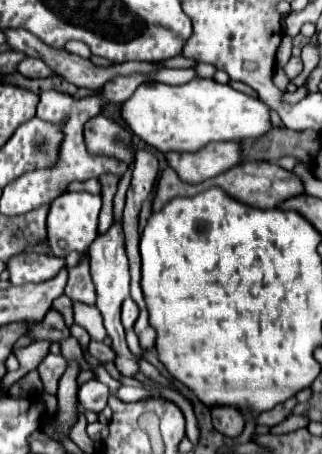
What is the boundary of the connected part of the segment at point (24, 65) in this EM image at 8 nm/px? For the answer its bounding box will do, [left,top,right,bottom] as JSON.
[18,57,52,79]

